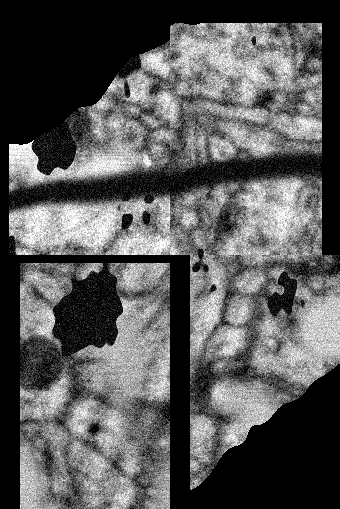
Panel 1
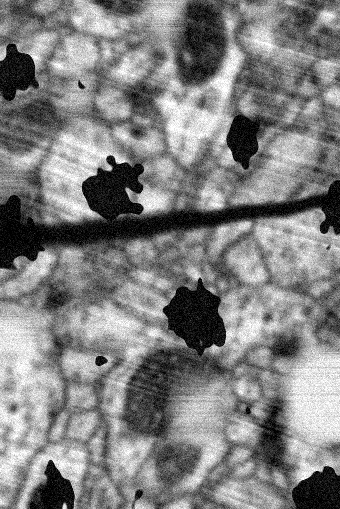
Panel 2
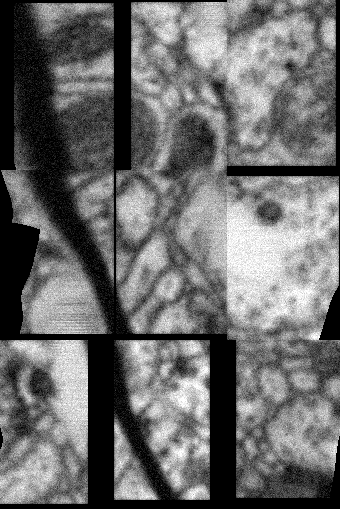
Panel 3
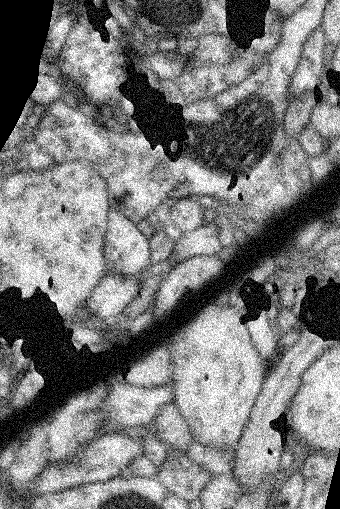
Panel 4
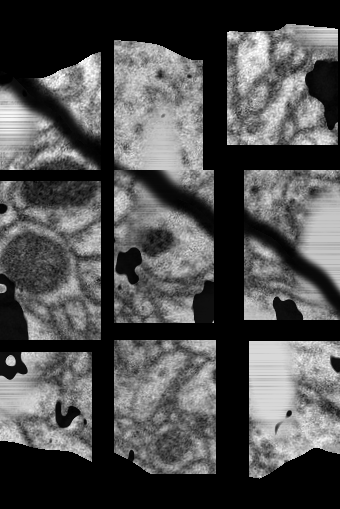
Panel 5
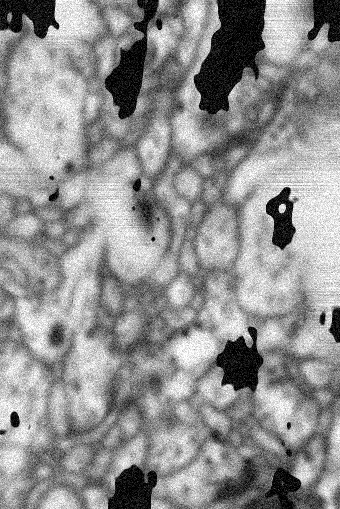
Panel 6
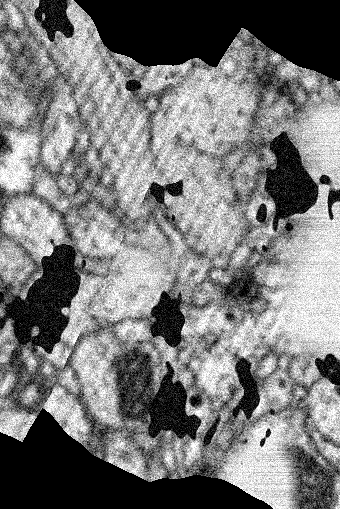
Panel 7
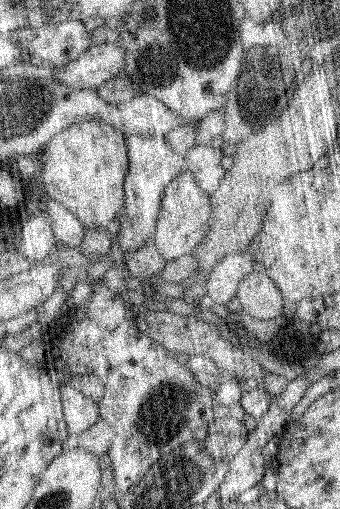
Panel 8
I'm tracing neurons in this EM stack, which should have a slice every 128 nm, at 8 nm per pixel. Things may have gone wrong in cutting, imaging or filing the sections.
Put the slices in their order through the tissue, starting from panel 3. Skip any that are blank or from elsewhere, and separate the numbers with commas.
3, 5, 6, 4, 2, 8, 1, 7

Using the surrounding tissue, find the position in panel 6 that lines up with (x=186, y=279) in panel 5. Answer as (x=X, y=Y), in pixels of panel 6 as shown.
(x=96, y=265)

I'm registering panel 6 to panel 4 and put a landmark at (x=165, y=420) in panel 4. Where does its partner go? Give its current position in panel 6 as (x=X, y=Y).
(x=94, y=67)

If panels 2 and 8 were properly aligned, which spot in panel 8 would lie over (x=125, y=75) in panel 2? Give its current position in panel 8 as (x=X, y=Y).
(x=122, y=58)

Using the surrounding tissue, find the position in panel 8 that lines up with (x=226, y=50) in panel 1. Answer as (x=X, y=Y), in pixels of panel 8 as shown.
(x=334, y=454)

